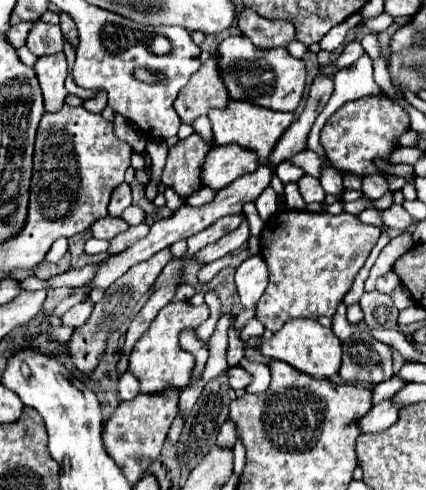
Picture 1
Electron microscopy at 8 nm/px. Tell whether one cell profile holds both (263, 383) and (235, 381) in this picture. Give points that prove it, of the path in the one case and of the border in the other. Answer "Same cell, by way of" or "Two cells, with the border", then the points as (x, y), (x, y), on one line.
Two cells, with the border (239, 365), (243, 369), (245, 369), (245, 371), (248, 371), (249, 375), (251, 375), (251, 384), (246, 389)

